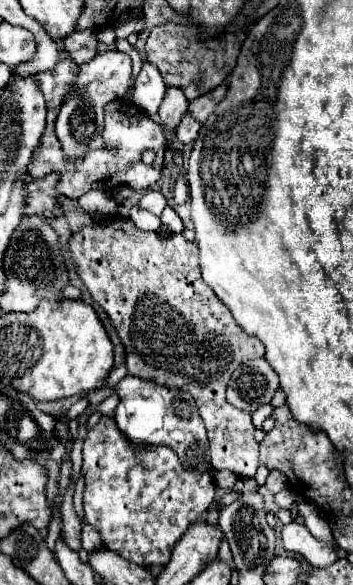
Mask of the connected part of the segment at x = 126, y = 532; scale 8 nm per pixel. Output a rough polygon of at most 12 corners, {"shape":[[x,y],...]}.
{"shape":[[102,416],[84,522],[118,556],[170,562],[214,502],[210,472],[136,448]]}

